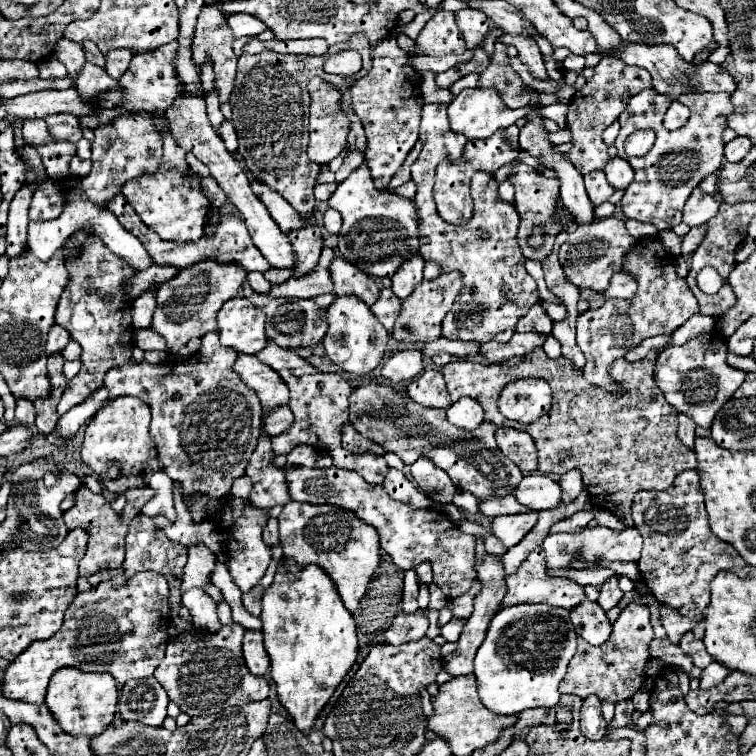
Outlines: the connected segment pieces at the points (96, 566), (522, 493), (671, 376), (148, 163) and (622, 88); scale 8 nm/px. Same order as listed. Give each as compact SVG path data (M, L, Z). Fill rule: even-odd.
M86 484L80 486L76 492L76 506L68 512L64 512L64 522L68 528L86 528L88 530L88 550L84 558L80 560L80 576L88 578L100 570L110 570L110 568L120 568L124 562L124 538L128 524L134 514L140 512L140 504L148 502L154 496L152 488L142 488L142 490L130 490L128 494L128 506L124 510L124 516L116 516L110 502L102 494L94 494Z
M528 474L514 488L514 498L530 510L552 510L560 504L560 486L546 474Z
M704 332L694 336L690 342L684 346L668 346L666 350L660 352L656 360L656 384L664 392L666 400L682 414L694 418L698 426L710 428L716 412L732 398L732 394L742 386L744 382L744 372L734 370L726 362L728 350L724 350L726 338L714 332ZM692 370L708 370L712 376L692 376Z
M132 112L130 116L118 116L112 122L98 126L94 134L96 138L92 142L92 172L82 178L80 188L70 190L66 198L84 192L86 196L92 196L94 204L104 208L106 202L112 200L128 180L138 178L144 172L158 172L158 164L162 158L162 132L154 124L154 114Z
M602 58L598 66L594 68L594 76L584 84L582 90L576 90L572 96L572 104L568 110L568 128L572 132L572 150L564 154L566 160L570 160L576 170L586 176L594 170L602 170L606 162L610 160L608 156L608 146L602 140L604 128L608 128L622 110L626 110L630 98L644 88L652 88L652 78L646 70L628 66L624 62L618 62L616 58Z

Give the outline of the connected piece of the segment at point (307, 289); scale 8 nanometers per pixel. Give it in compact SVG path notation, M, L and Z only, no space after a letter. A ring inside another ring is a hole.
M330 248L322 250L320 262L314 270L306 274L292 274L292 278L284 284L276 284L270 290L272 298L316 298L320 294L332 292L332 280L330 280L330 262L334 260L334 252Z

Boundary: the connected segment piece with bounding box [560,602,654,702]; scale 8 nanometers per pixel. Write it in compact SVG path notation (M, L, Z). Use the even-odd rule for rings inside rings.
M628 604L620 618L614 622L614 630L610 638L602 646L590 646L584 638L578 638L578 650L568 664L568 674L560 682L560 694L576 694L580 698L588 698L596 694L600 700L620 702L630 700L632 694L642 686L646 674L646 662L650 660L648 644L654 638L654 630L650 624L650 612L642 604Z

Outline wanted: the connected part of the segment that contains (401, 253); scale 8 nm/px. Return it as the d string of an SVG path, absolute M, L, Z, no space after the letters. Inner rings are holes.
M362 164L342 184L338 184L328 204L342 216L338 254L372 278L390 278L408 256L418 254L418 222L414 202L394 192L376 190L366 164Z

